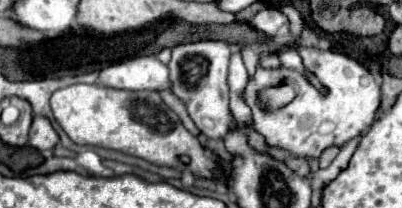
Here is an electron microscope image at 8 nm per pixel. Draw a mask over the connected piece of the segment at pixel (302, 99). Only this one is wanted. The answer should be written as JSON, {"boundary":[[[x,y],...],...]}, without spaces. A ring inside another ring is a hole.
{"boundary":[[[296,46],[300,50],[304,70],[314,74],[320,84],[326,88],[326,92],[320,92],[316,86],[308,82],[308,78],[296,70],[280,68],[280,70],[268,70],[256,64],[254,76],[250,76],[248,86],[244,88],[244,100],[248,102],[252,110],[252,128],[264,136],[268,146],[282,148],[290,152],[292,156],[298,158],[320,158],[320,154],[330,148],[330,146],[344,146],[344,142],[358,138],[372,126],[376,120],[376,112],[380,108],[380,88],[372,76],[372,72],[360,64],[358,60],[334,52],[334,50],[318,50],[318,48],[306,48],[306,46]],[[282,78],[288,78],[296,86],[296,98],[276,110],[276,112],[266,112],[258,106],[256,94],[264,86],[278,84]]]}

